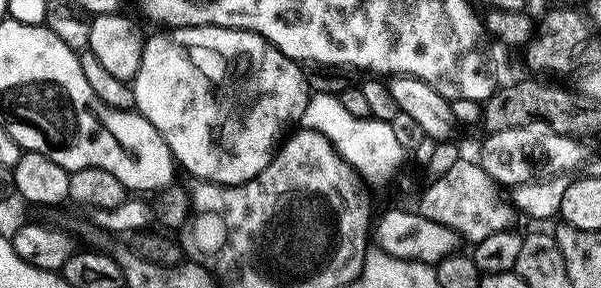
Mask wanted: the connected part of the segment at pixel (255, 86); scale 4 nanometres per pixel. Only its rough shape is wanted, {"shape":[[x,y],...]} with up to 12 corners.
{"shape":[[165,28],[131,83],[189,176],[250,182],[311,91],[249,30]]}

